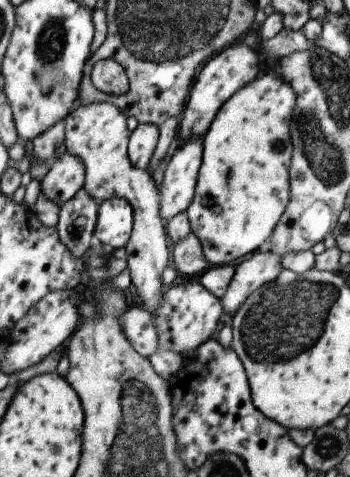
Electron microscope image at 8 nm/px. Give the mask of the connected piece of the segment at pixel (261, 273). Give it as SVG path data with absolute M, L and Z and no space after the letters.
M256 250L237 261L232 281L221 299L226 320L229 321L259 287L272 283L279 276L284 270L282 258L282 255L275 254L272 250Z

